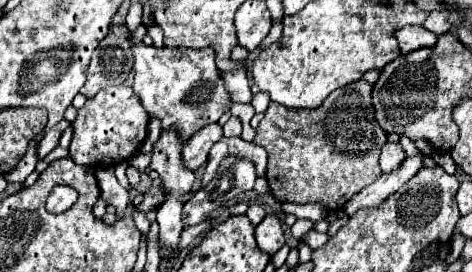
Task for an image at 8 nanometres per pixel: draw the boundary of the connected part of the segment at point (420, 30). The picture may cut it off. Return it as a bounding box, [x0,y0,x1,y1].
[396,27,436,53]

